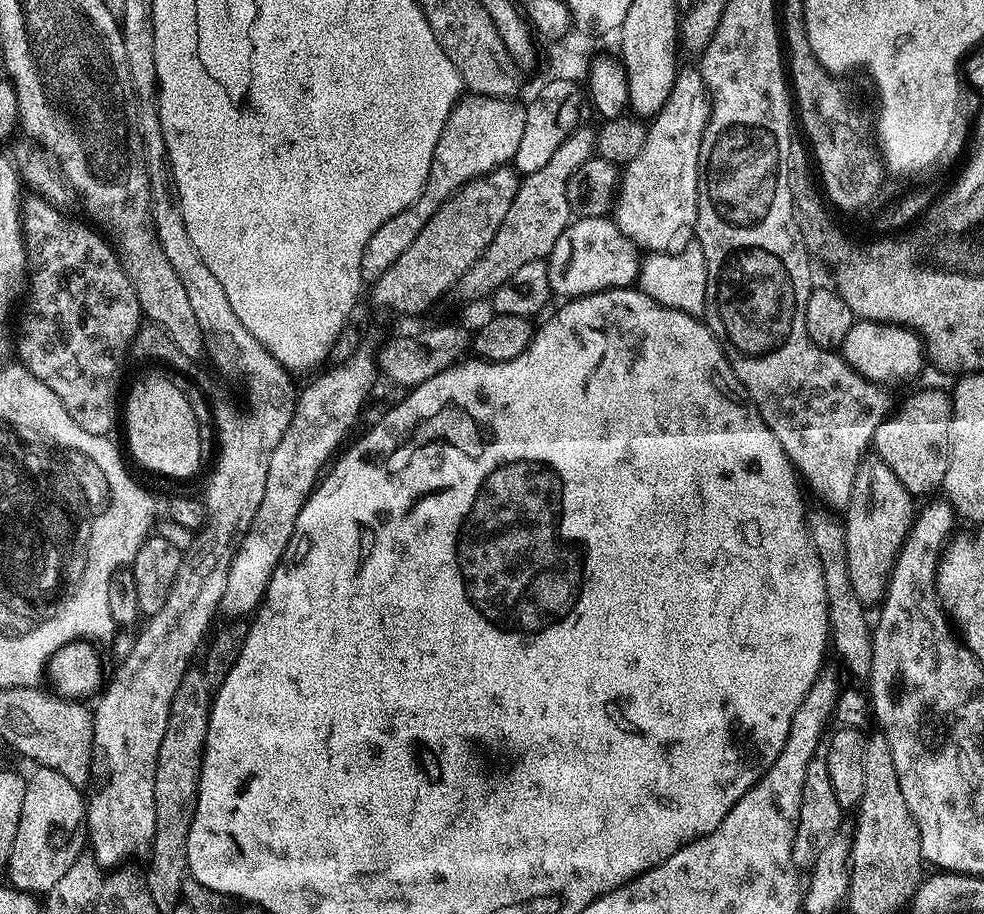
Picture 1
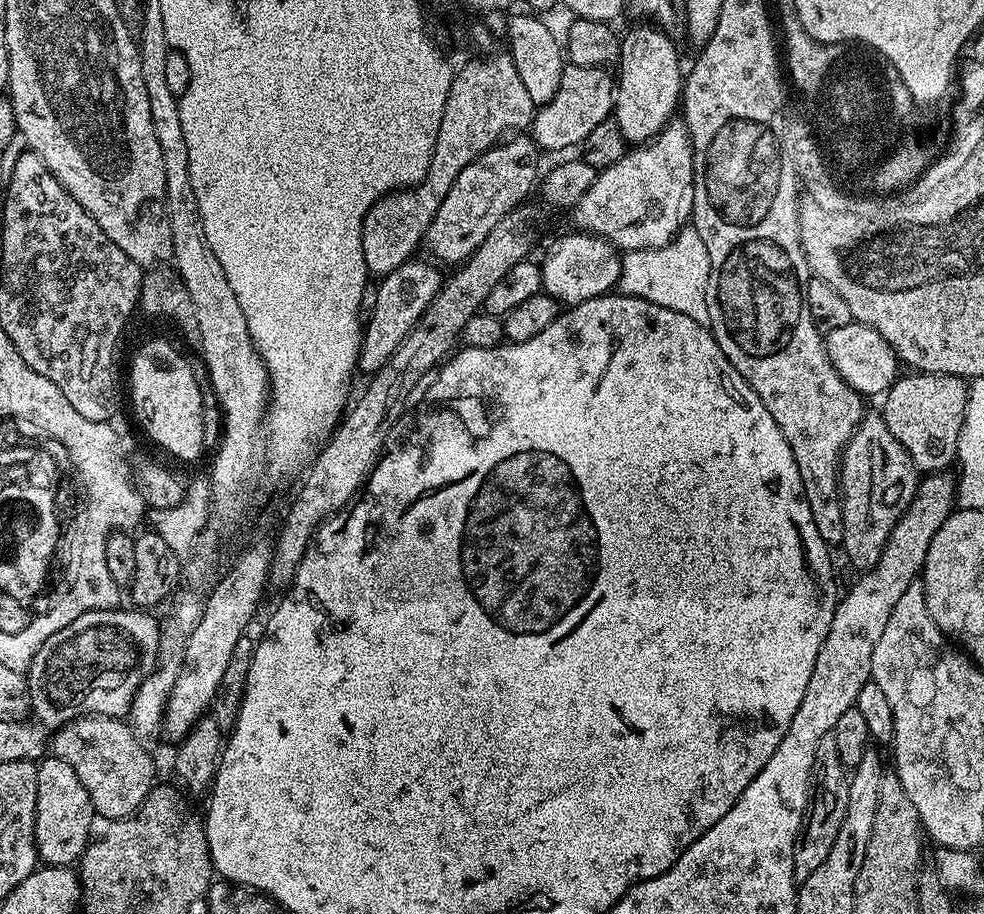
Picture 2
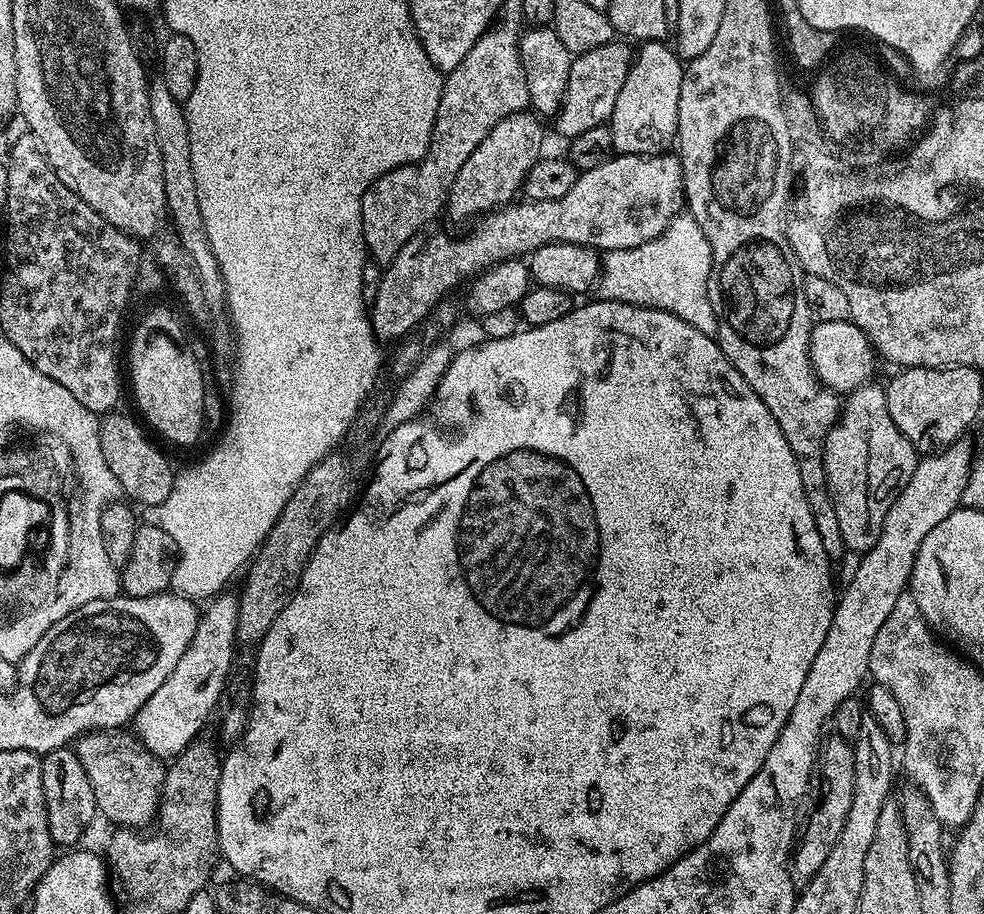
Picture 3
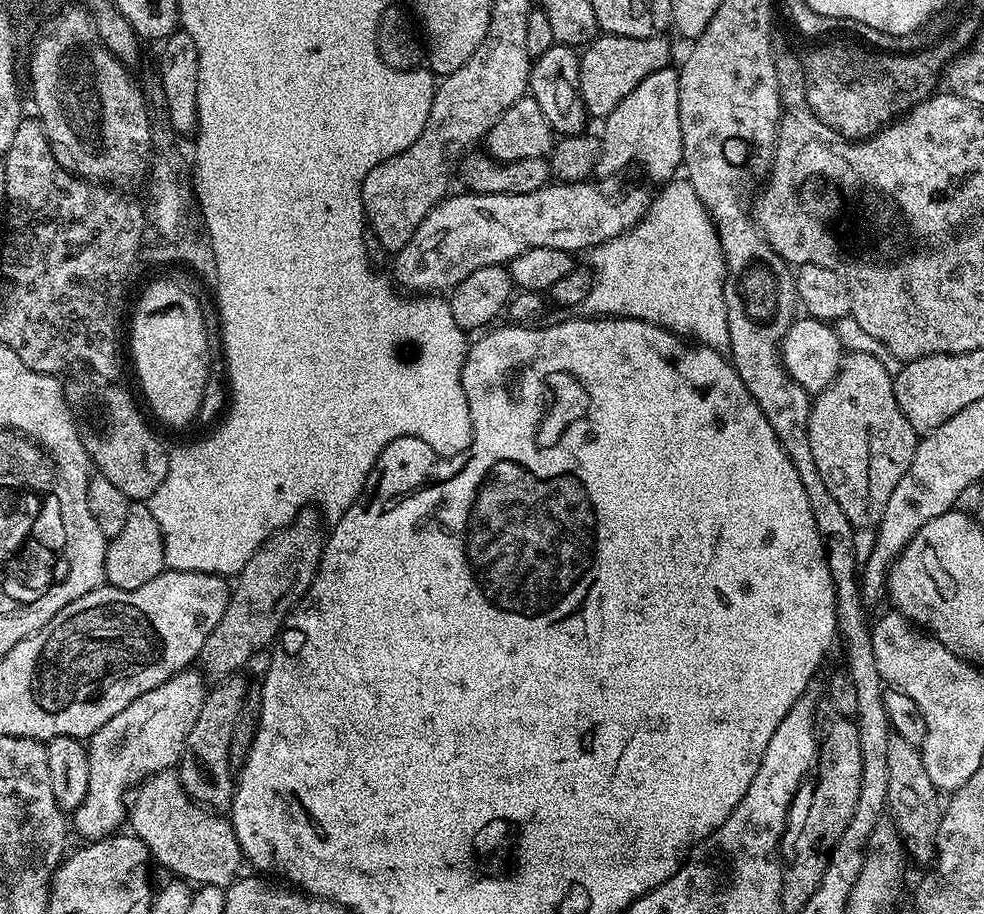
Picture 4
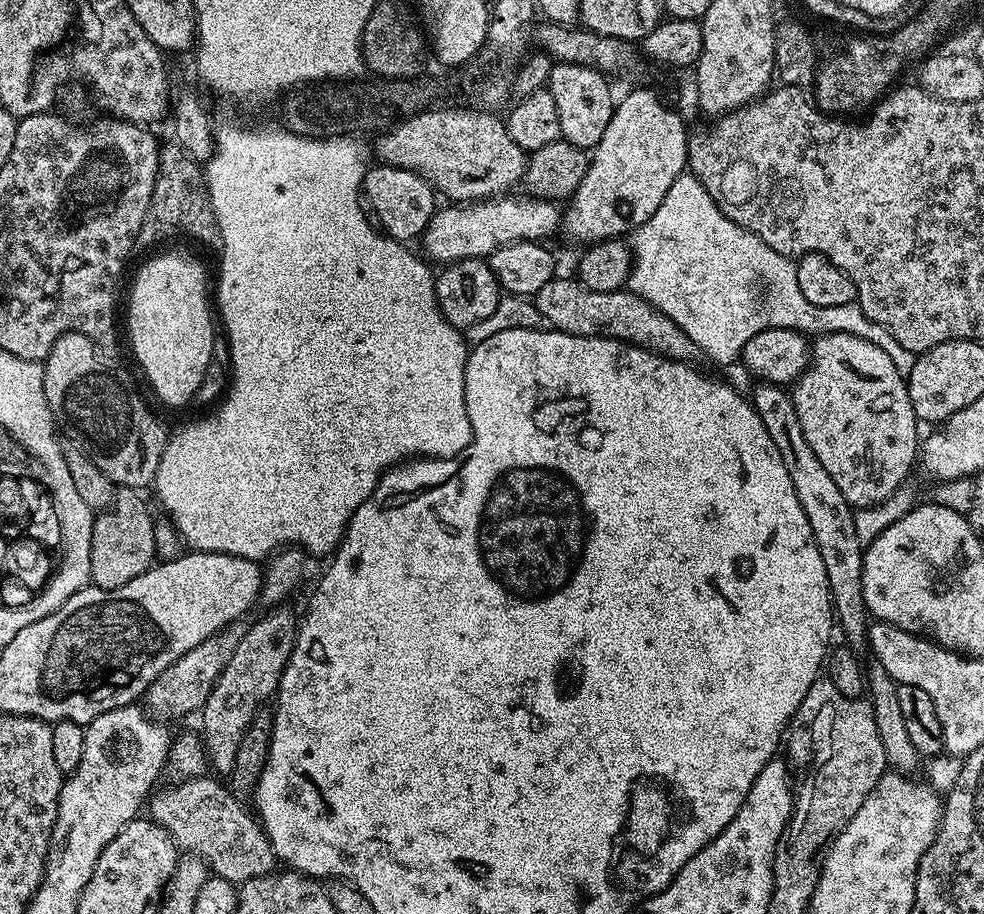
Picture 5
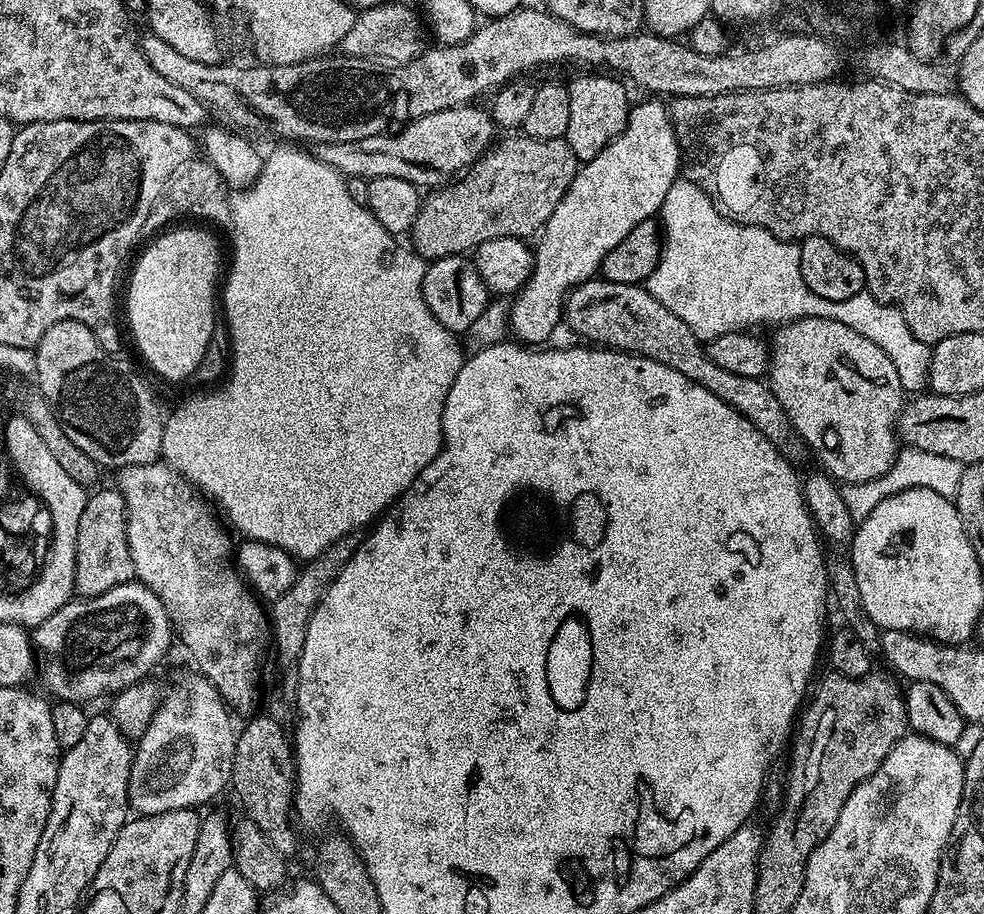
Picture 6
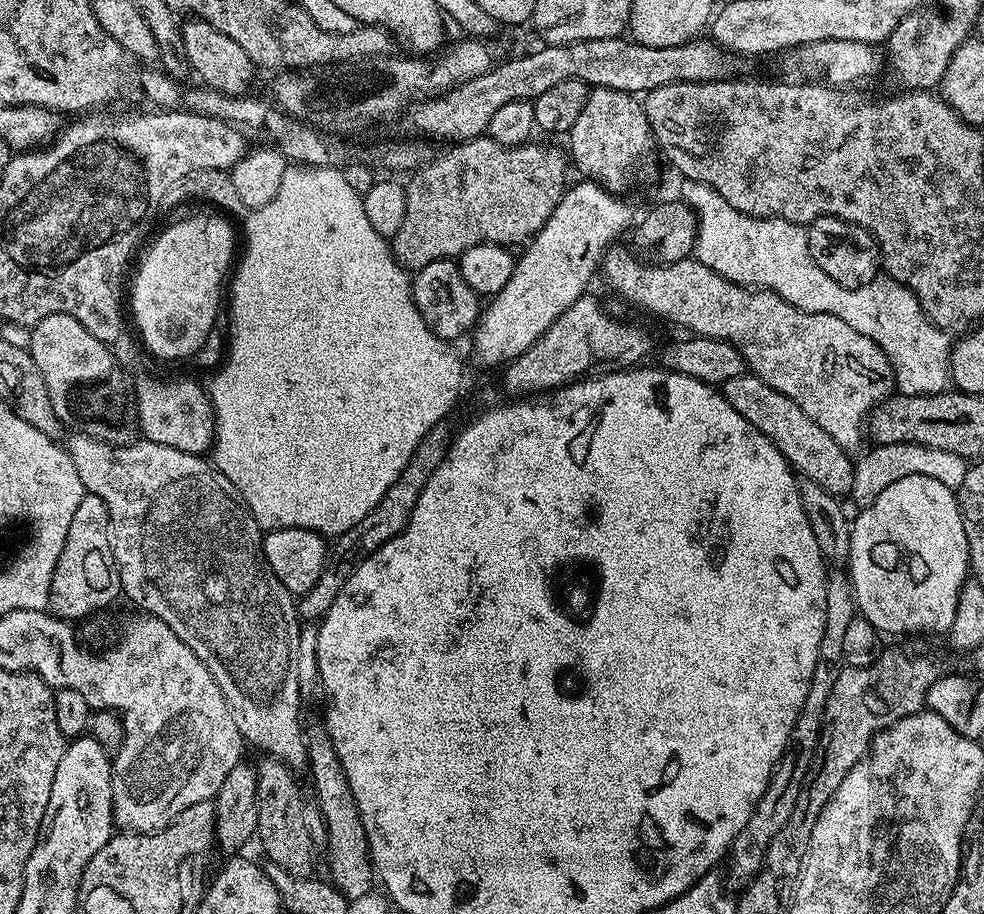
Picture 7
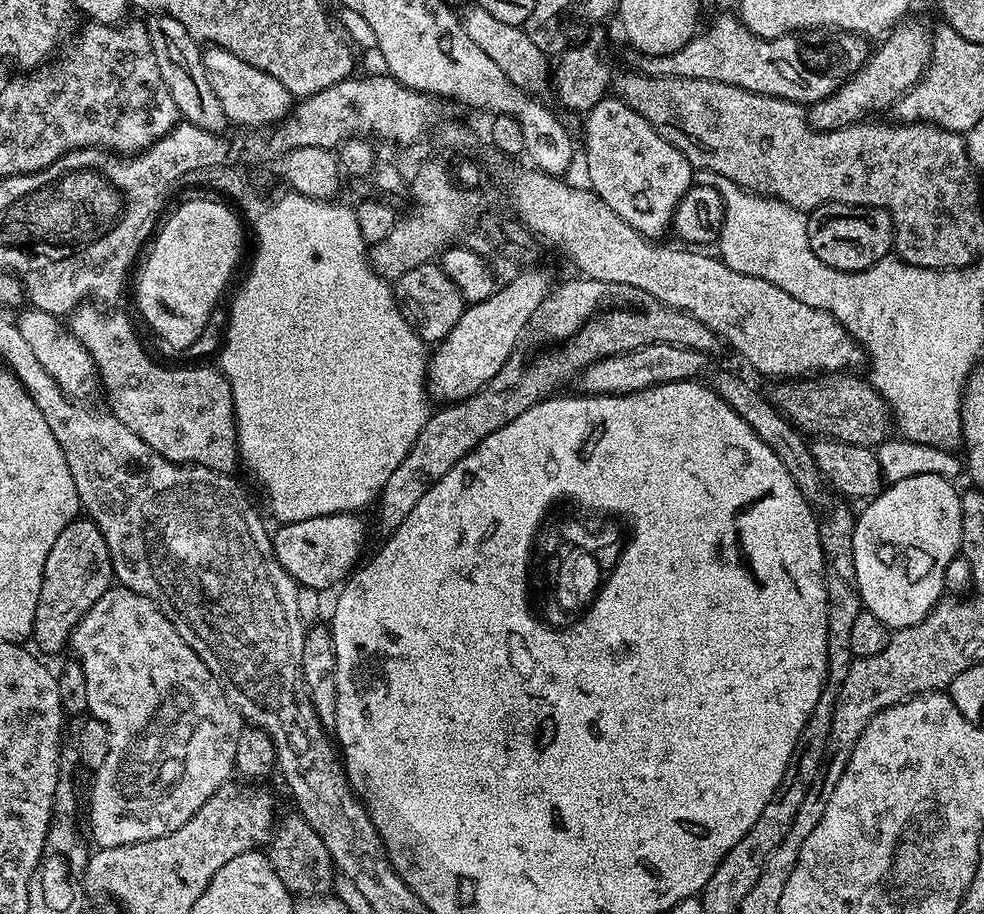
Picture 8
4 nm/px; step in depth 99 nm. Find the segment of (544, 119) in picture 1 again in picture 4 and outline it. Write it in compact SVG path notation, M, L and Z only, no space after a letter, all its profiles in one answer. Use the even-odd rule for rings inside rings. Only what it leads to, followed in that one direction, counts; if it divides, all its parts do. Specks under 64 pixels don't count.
M661 34L650 38L626 38L625 36L597 35L591 43L579 53L580 78L578 87L584 108L589 117L603 118L608 116L650 74L669 67L668 39Z

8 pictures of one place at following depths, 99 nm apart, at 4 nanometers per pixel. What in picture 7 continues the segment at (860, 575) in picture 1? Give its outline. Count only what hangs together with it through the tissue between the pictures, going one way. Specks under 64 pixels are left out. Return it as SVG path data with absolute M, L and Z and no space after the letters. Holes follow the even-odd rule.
M609 247L602 261L602 276L604 272L610 287L617 288L638 307L680 328L689 328L689 333L730 342L742 354L751 375L762 378L762 382L786 394L786 398L790 398L806 418L818 422L818 426L822 426L840 448L853 450L859 446L860 435L863 437L866 432L868 413L887 396L893 395L896 382L886 354L874 341L866 338L866 334L858 334L854 326L842 322L842 318L834 318L834 314L807 312L766 288L745 288L742 284L730 282L695 258L665 266L642 262L631 247L620 247Z

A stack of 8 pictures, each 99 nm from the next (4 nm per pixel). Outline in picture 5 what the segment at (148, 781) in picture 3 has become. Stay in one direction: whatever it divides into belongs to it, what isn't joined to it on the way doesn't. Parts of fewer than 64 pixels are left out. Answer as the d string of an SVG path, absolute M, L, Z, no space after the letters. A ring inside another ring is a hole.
M205 774L180 780L173 788L161 787L150 800L151 819L167 828L176 841L177 849L199 856L208 865L211 875L226 878L237 886L255 876L269 875L278 861L264 829L250 812L248 817L247 810L231 796L233 793L227 787L224 789L210 776ZM220 816L224 817L220 820Z

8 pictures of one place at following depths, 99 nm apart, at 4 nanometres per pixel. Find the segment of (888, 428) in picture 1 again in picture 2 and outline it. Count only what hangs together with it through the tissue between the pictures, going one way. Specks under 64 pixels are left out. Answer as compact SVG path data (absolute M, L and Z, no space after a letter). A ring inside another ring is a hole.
M933 372L901 375L884 393L882 415L890 434L906 450L917 473L935 474L953 467L962 422L968 405L968 384L959 376Z

